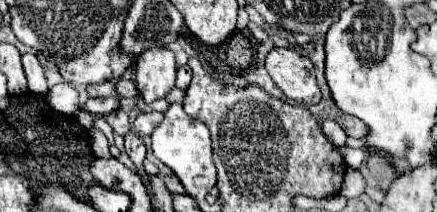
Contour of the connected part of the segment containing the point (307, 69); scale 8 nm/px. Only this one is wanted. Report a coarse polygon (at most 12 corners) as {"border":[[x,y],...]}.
{"border":[[271,49],[267,71],[293,101],[321,101],[309,57]]}

